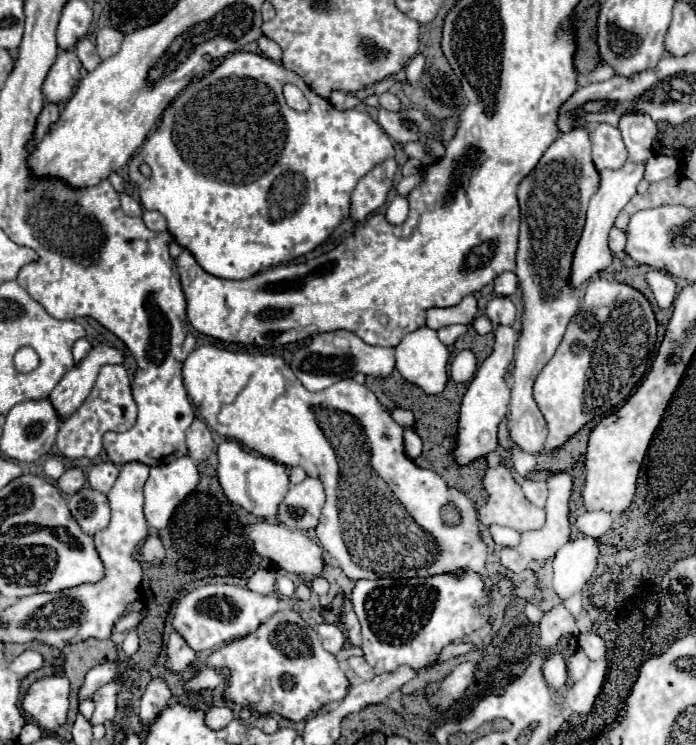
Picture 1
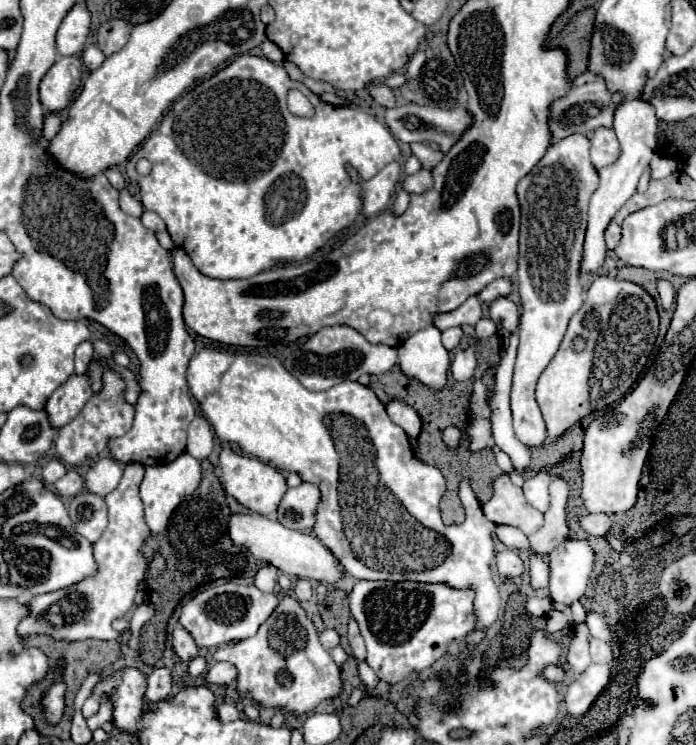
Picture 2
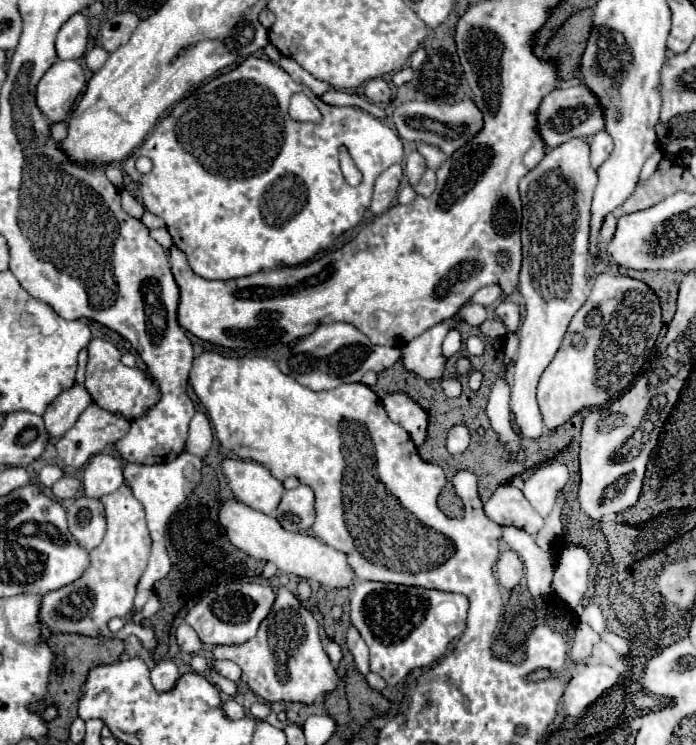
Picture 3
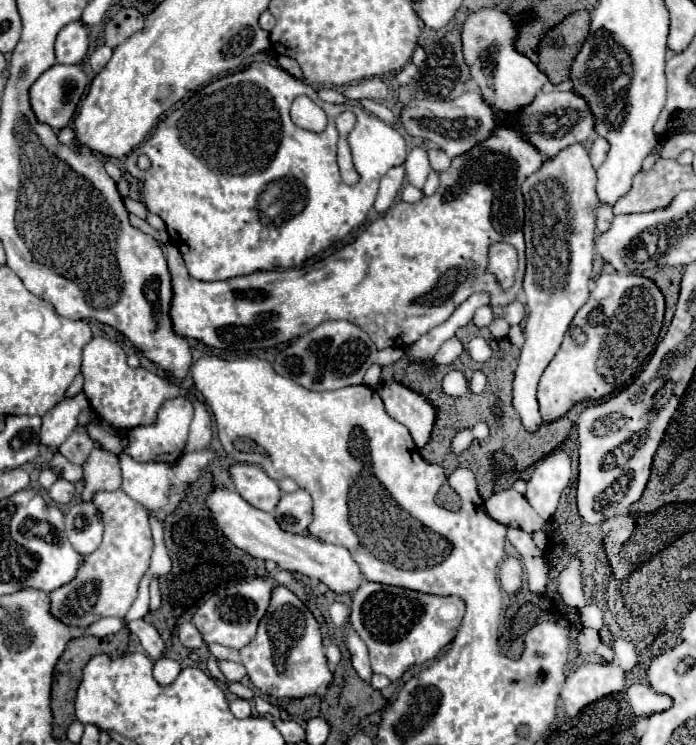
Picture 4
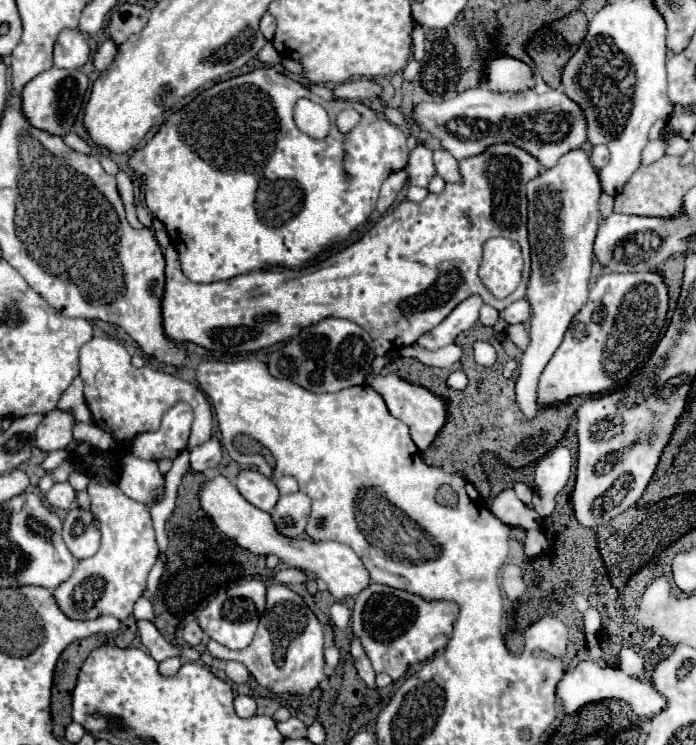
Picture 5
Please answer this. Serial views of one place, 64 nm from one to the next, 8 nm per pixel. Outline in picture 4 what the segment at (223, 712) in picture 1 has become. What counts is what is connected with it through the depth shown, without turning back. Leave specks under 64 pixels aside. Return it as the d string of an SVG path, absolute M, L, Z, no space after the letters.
M236 698L234 702L230 702L230 710L236 718L248 718L252 716L252 704L244 698Z

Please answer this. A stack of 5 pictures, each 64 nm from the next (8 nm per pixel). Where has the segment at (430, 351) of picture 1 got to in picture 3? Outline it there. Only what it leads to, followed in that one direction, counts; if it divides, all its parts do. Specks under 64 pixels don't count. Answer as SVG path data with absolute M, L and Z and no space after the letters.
M460 314L452 316L446 322L432 326L424 334L420 334L416 340L408 342L402 348L402 362L404 362L406 370L416 372L418 376L422 376L426 380L440 378L444 364L446 364L446 358L442 356L442 340L446 338L446 334L452 328L456 328L458 322L462 322Z

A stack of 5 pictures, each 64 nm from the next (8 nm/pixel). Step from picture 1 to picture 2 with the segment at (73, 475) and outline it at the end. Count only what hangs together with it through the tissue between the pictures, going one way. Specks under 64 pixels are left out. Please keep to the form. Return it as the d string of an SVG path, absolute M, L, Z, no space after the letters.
M68 470L66 476L62 476L62 478L54 484L54 488L56 488L56 494L58 494L58 496L62 496L62 498L72 498L72 496L76 496L76 494L84 488L84 480L80 478L78 472Z

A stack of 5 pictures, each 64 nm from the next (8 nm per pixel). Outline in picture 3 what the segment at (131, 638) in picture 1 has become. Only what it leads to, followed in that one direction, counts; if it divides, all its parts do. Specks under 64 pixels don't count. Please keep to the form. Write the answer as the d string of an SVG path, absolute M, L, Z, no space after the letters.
M152 592L150 594L150 598L148 598L148 602L146 602L146 606L132 618L134 622L142 622L144 618L150 618L150 616L154 616L156 612L160 610L160 600L158 600L158 596L156 596L156 592Z

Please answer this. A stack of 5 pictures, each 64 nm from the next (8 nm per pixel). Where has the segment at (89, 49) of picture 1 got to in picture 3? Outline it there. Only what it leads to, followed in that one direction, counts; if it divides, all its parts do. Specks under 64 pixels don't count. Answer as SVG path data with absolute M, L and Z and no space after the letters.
M96 46L96 48L92 48L92 50L86 54L86 66L88 66L92 72L96 72L98 68L104 66L104 62L108 60L108 56L110 56L110 54L108 54L104 48Z

